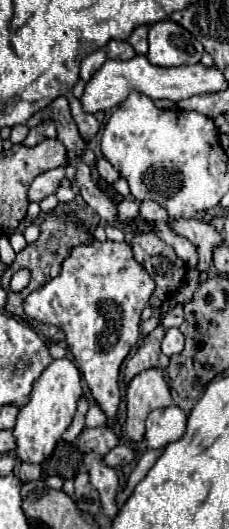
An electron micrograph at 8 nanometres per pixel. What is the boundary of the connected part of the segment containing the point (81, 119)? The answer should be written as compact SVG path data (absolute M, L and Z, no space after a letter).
M70 97L70 109L72 109L72 117L74 117L76 125L78 125L78 131L80 131L82 139L84 141L94 139L96 133L98 133L98 129L100 129L100 123L96 121L96 117L90 115L90 113L86 113L86 111L82 111L80 101L76 97Z

